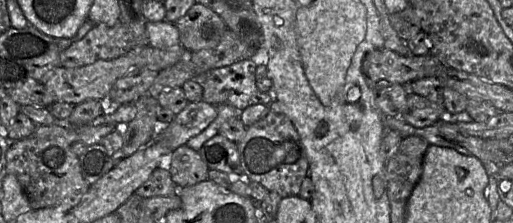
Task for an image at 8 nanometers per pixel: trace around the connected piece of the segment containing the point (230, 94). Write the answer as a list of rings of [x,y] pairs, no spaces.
[[[246,59],[229,66],[210,70],[201,77],[193,78],[203,88],[202,101],[217,106],[218,113],[215,120],[205,130],[188,140],[187,147],[199,151],[208,140],[219,133],[223,123],[231,118],[239,118],[245,108],[255,104],[271,104],[274,100],[273,93],[260,92],[256,86],[256,69],[257,64],[251,59]]]

